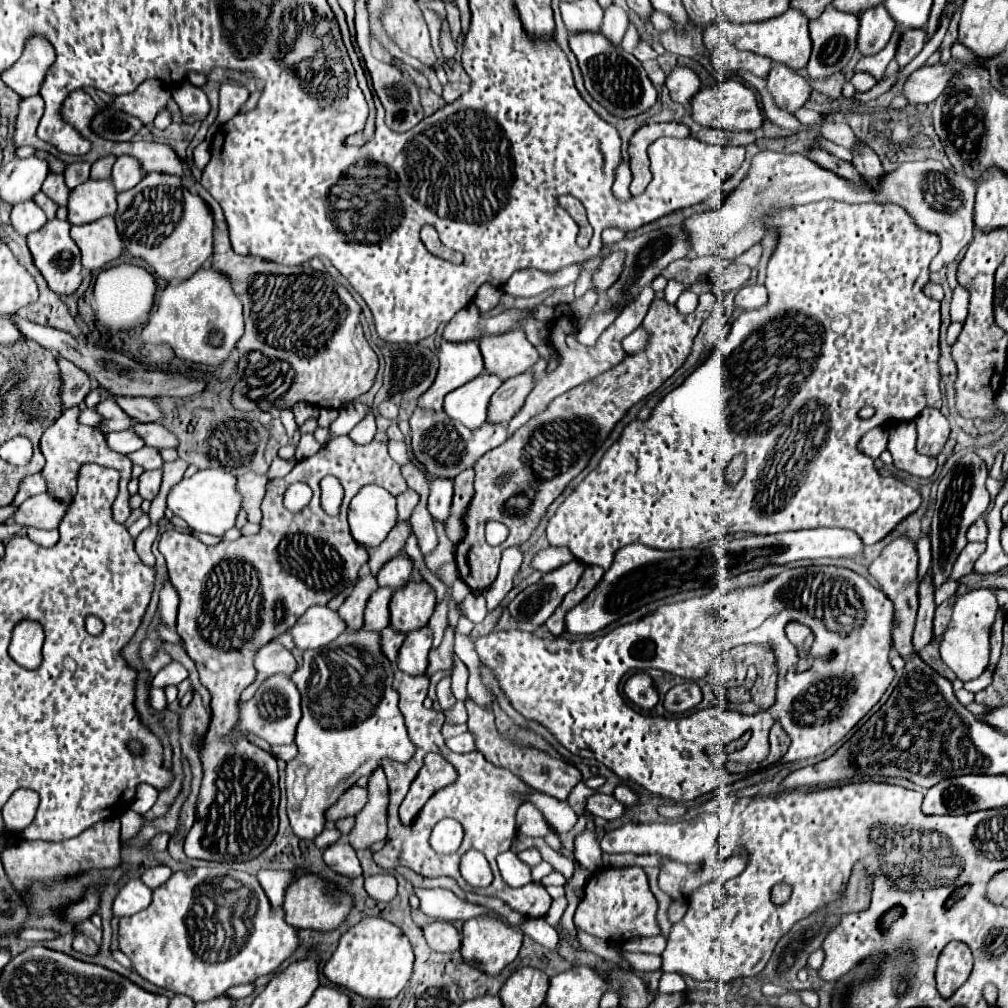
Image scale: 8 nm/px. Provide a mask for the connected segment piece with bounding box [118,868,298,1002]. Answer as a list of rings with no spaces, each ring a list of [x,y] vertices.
[[[192,868],[186,872],[174,872],[168,882],[152,892],[152,902],[138,914],[126,916],[118,924],[118,946],[130,958],[134,970],[146,980],[174,994],[186,994],[194,1002],[222,996],[228,988],[238,984],[256,982],[260,976],[276,972],[278,966],[288,960],[298,948],[298,932],[284,920],[284,908],[272,908],[268,896],[254,876],[250,876],[250,890],[258,900],[256,914],[252,916],[252,930],[238,950],[238,954],[222,962],[206,962],[198,958],[190,944],[188,918],[194,906],[194,890],[202,886],[212,874],[210,868]]]

